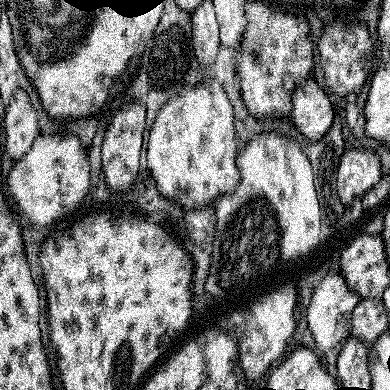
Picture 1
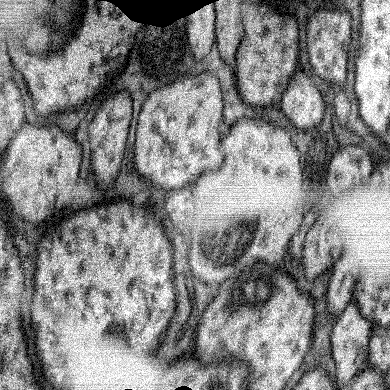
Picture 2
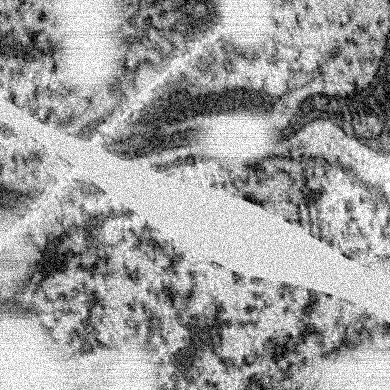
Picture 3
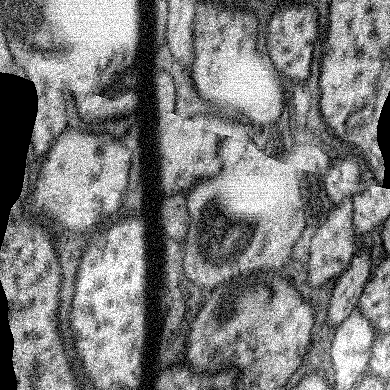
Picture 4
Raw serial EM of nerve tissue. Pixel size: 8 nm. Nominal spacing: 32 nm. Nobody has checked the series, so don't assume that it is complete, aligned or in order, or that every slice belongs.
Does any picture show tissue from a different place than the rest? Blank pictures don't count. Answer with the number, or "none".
3

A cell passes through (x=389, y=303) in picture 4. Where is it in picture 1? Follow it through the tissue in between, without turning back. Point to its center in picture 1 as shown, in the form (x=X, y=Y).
(x=365, y=267)

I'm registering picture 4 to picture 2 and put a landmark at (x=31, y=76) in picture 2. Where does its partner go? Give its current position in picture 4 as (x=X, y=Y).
(x=33, y=72)

